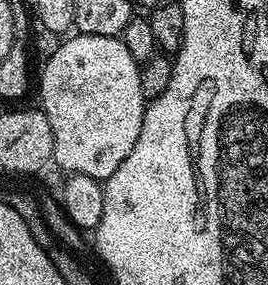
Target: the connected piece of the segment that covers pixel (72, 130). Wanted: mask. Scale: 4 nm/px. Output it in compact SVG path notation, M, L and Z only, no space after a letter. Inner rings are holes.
M85 33L61 40L54 55L43 62L38 105L44 110L46 119L50 119L54 135L52 161L58 168L65 169L65 174L90 175L90 179L103 183L110 175L114 175L114 171L118 171L118 167L122 167L122 159L134 151L134 143L138 143L138 135L142 131L146 108L141 68L141 62L136 61L130 51L126 51L126 43L120 37Z

